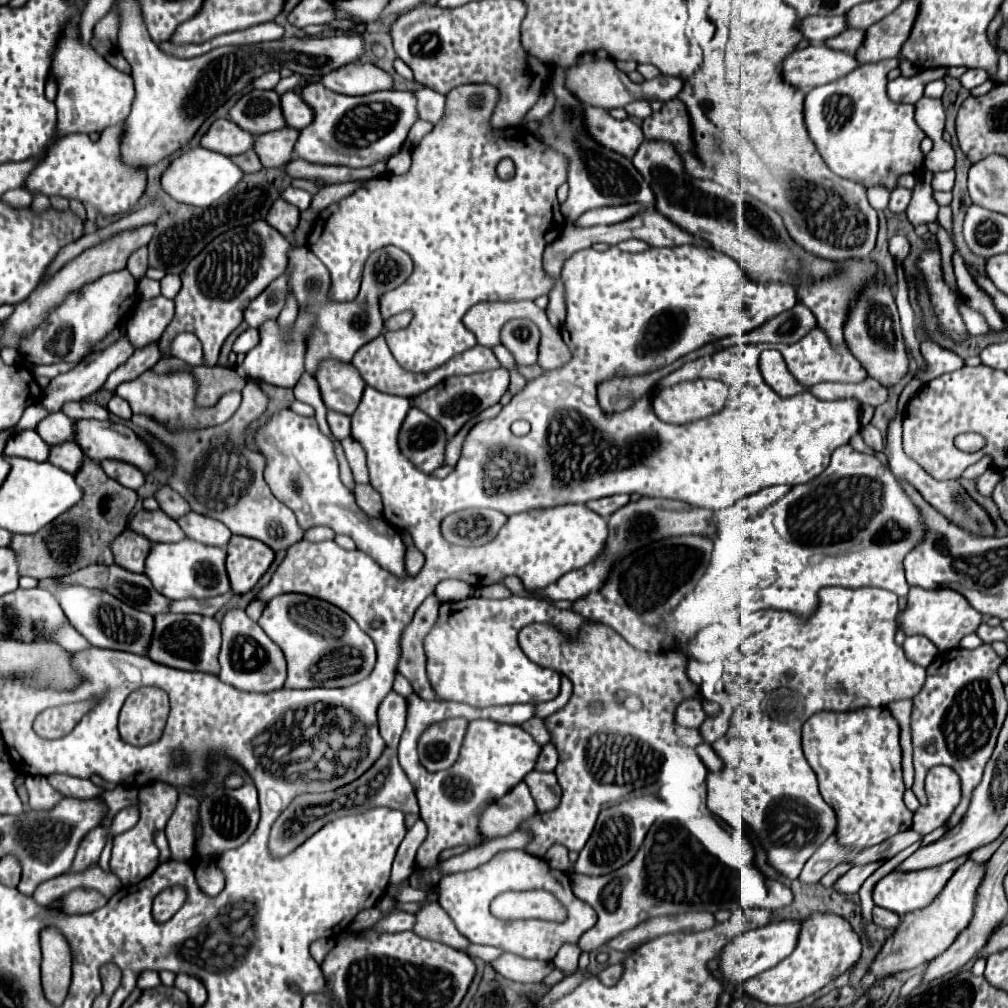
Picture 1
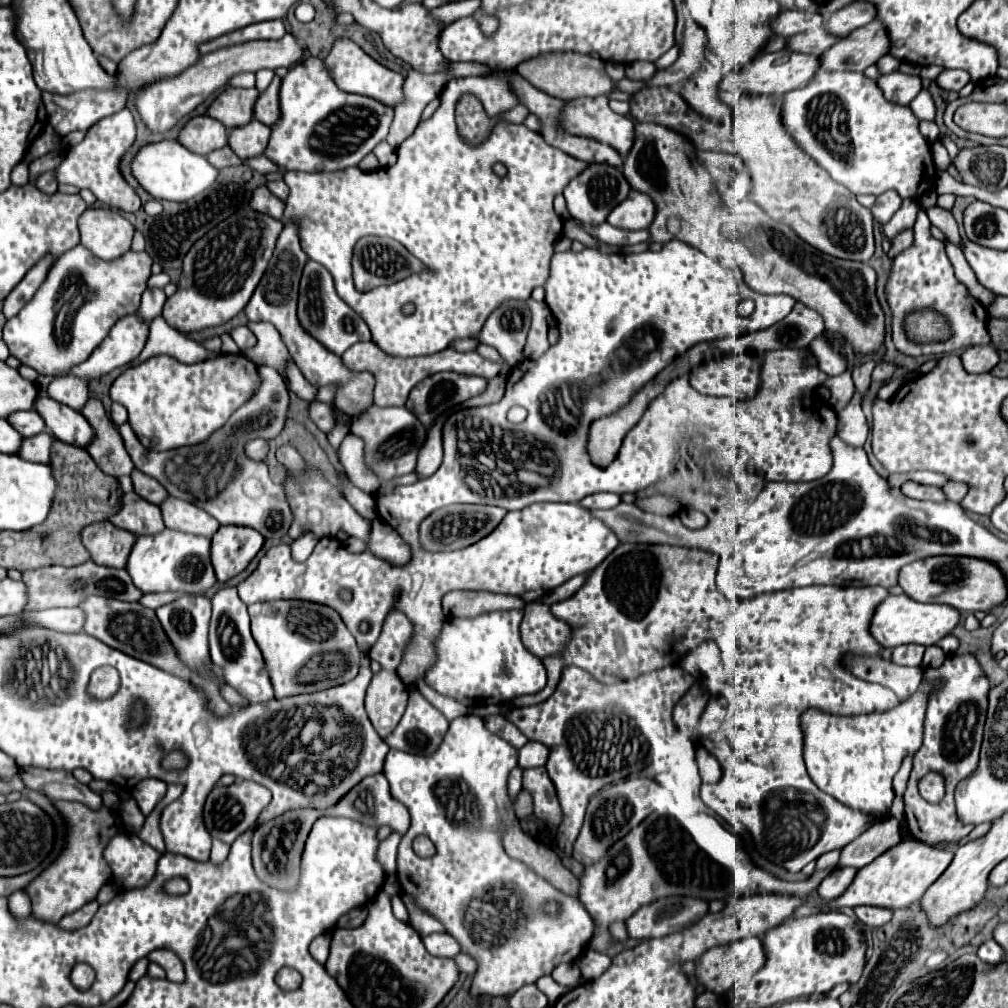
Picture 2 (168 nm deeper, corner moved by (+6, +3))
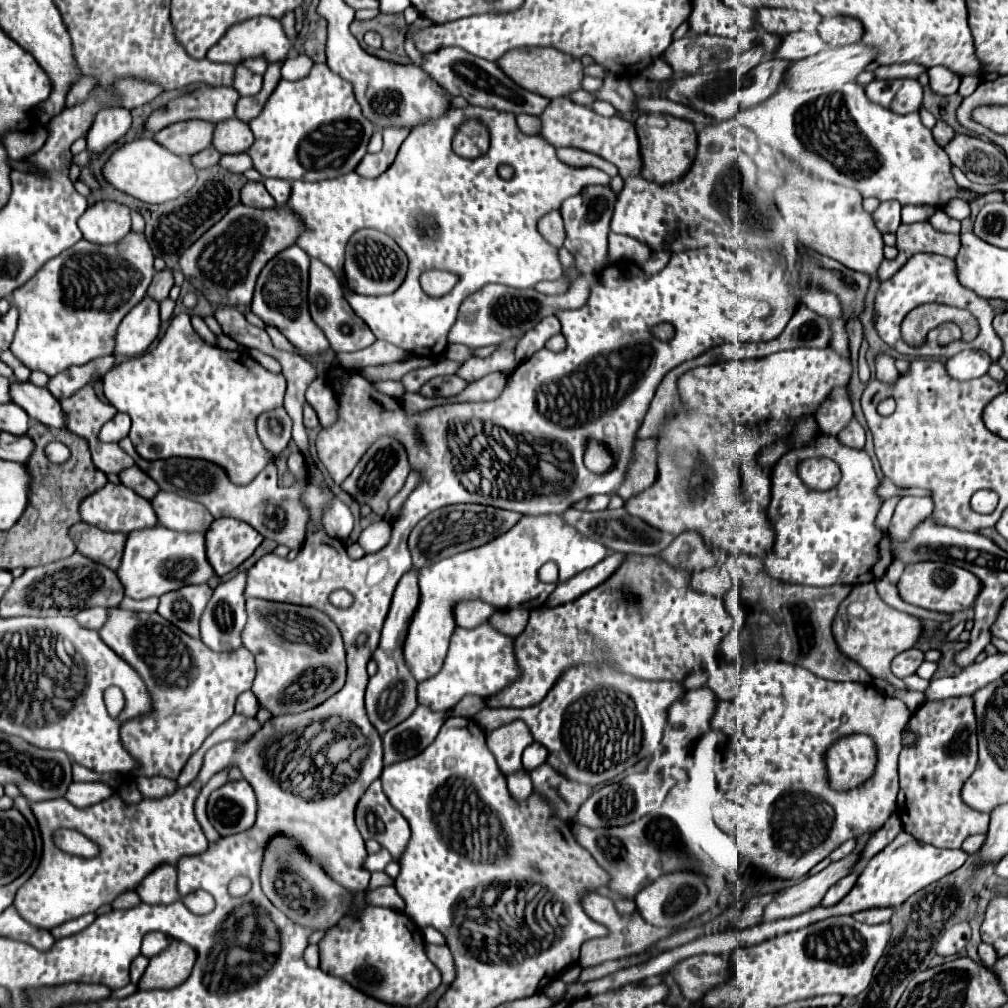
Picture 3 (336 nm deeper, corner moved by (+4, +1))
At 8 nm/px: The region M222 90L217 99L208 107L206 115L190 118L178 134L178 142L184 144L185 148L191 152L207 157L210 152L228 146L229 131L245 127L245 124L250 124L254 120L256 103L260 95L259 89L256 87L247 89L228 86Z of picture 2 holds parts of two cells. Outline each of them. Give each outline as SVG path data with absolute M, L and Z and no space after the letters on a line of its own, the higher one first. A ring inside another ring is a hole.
M228 86L222 90L217 99L208 107L206 115L221 122L227 131L252 123L260 95L259 89Z
M201 115L190 118L178 134L185 148L207 157L210 152L228 146L229 131L215 118Z

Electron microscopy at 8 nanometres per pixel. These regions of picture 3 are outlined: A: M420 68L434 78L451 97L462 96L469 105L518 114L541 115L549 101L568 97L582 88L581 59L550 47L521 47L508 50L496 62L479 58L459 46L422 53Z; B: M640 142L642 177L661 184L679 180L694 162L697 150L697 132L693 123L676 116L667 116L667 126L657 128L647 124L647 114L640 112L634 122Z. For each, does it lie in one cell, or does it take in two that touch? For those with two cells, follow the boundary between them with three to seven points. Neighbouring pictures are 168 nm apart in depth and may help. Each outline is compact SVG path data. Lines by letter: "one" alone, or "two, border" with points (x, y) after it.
A: two, border (496, 62), (498, 67), (518, 85), (550, 100)
B: one

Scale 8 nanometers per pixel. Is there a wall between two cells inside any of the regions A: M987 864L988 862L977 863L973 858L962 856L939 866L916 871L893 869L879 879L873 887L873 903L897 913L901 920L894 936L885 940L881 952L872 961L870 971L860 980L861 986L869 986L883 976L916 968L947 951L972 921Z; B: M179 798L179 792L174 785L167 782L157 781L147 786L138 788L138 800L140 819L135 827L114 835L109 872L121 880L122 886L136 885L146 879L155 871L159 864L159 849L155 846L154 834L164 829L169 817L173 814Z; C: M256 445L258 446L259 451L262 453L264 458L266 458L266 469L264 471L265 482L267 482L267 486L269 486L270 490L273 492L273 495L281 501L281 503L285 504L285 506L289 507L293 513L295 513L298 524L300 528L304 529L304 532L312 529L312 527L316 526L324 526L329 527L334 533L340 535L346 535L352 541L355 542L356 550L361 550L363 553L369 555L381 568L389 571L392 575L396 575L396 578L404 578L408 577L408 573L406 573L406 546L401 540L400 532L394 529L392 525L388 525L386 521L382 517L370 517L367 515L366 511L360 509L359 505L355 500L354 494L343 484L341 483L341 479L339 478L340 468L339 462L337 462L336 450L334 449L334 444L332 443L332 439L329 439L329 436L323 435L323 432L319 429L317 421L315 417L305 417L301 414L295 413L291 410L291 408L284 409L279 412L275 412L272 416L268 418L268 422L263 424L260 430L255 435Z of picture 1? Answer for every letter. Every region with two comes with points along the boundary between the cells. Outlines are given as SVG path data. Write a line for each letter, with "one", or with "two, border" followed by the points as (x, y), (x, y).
A: two, border (967, 857), (928, 904), (911, 910), (901, 917)
B: one
C: one

